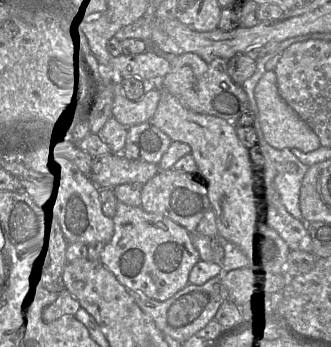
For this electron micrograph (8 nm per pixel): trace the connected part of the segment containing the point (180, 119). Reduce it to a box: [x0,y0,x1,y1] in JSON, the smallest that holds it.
[150,90,289,274]

